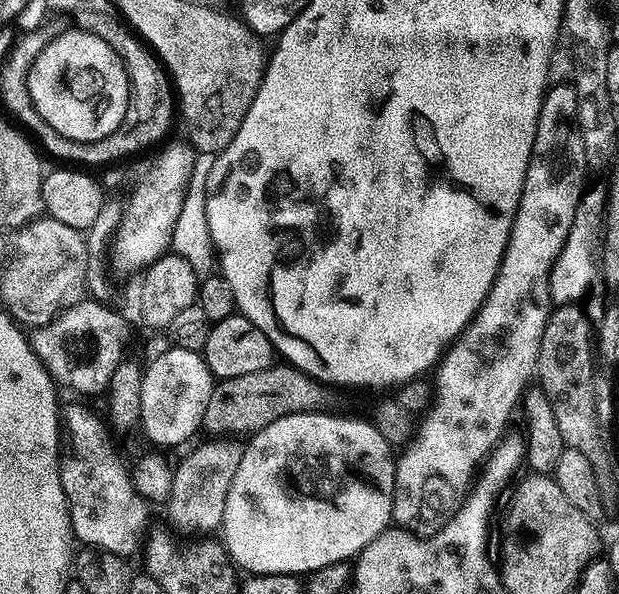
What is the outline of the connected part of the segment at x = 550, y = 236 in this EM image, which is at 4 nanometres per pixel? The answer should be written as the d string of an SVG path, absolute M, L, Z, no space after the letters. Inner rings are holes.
M572 83L556 84L546 91L543 106L539 110L539 126L535 130L535 146L531 150L531 162L527 166L527 178L523 182L519 210L515 214L509 245L500 272L493 283L493 289L472 323L437 366L436 404L433 409L424 413L425 421L420 421L415 435L404 445L405 453L396 457L397 482L393 495L393 524L413 536L426 538L436 535L461 509L461 503L469 494L479 465L506 433L505 426L512 418L513 412L515 416L515 409L520 405L522 395L534 379L537 370L539 342L543 338L543 326L547 326L547 318L551 311L549 272L567 240L576 208L587 188L585 167L591 161L577 123L580 98Z

